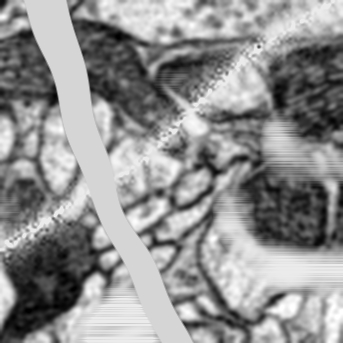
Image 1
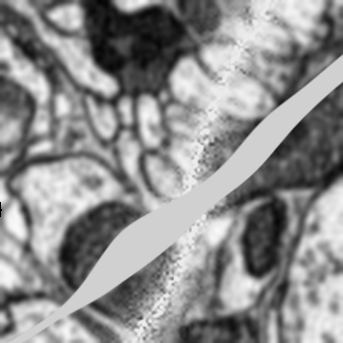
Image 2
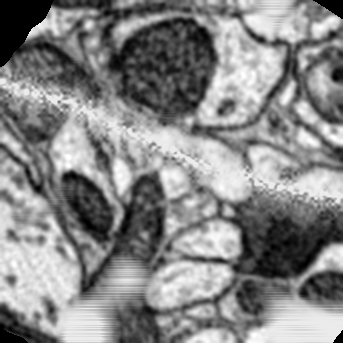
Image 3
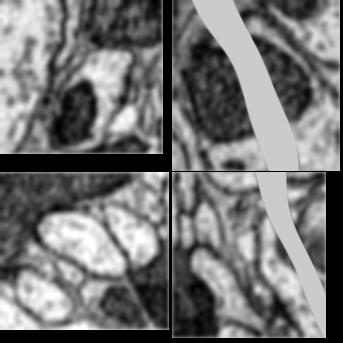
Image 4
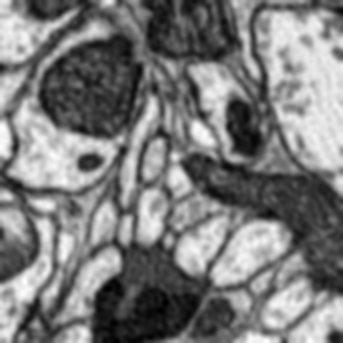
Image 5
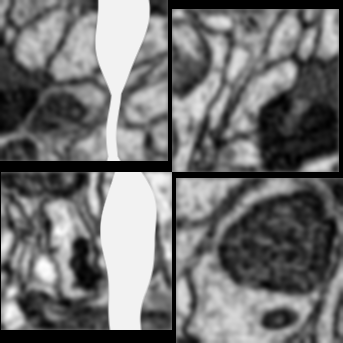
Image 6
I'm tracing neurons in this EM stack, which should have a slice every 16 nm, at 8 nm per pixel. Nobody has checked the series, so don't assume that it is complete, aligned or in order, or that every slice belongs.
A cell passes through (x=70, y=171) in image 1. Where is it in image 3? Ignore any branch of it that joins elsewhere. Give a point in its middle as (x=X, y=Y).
(x=171, y=286)

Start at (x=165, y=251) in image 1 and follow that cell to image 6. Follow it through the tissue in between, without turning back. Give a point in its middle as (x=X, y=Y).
(x=285, y=37)

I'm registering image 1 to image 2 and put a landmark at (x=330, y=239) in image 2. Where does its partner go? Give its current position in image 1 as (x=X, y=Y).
(x=179, y=12)

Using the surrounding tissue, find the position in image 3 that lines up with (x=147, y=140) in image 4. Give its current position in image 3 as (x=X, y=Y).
(x=149, y=170)

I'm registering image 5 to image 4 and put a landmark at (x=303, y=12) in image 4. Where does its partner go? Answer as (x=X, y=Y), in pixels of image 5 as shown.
(x=38, y=14)

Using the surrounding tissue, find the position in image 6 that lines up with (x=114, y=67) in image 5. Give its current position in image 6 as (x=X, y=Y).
(x=306, y=224)

